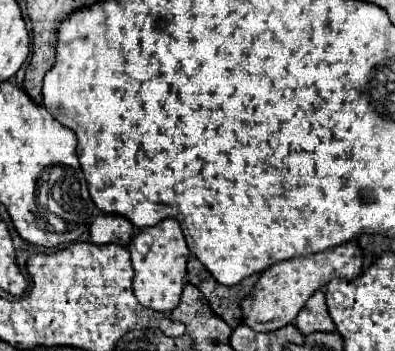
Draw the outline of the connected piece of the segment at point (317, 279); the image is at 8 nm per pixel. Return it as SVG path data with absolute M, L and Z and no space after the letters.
M346 242L332 250L276 262L266 272L262 272L250 296L246 296L240 302L240 308L244 312L244 324L248 324L256 332L274 332L278 328L284 328L294 322L296 314L302 310L306 300L316 290L320 290L334 278L354 280L360 274L360 268L362 268L362 250L358 248L356 242Z

